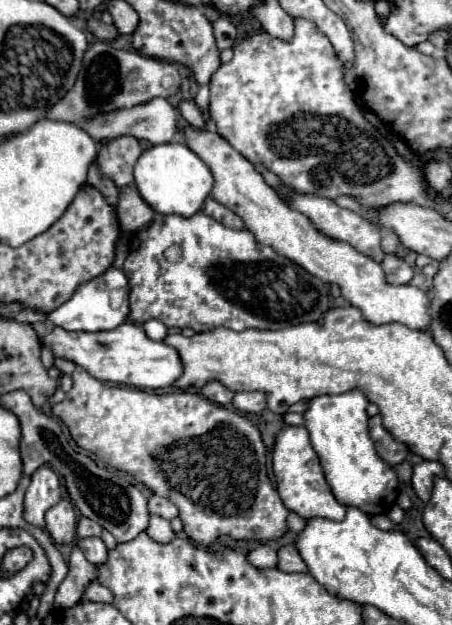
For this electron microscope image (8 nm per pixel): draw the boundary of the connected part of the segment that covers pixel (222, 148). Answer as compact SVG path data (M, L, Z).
M187 126L183 130L187 146L209 166L215 184L211 190L211 198L217 198L223 206L233 206L237 214L241 214L241 220L245 222L245 228L253 232L257 242L263 246L271 246L281 256L289 258L291 262L297 262L297 266L305 268L309 274L321 278L323 282L337 284L341 288L341 296L349 300L355 308L359 308L365 316L365 320L373 324L387 324L387 322L401 322L413 330L429 330L429 296L415 288L415 286L393 286L387 284L383 268L379 262L373 262L373 258L353 250L347 242L337 242L335 238L325 238L305 218L305 214L293 210L289 202L285 202L275 188L271 188L265 178L257 172L257 168L221 134L211 132L207 128L199 130L195 126Z

